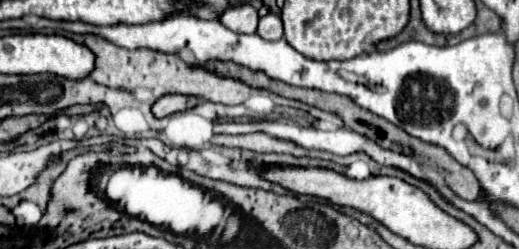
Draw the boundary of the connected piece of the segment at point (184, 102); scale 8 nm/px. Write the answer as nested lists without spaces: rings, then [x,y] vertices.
[[[162,96],[158,98],[154,104],[152,104],[152,114],[156,118],[164,118],[164,116],[170,116],[174,112],[182,112],[182,110],[188,110],[188,108],[194,108],[198,104],[198,100],[194,96]]]

